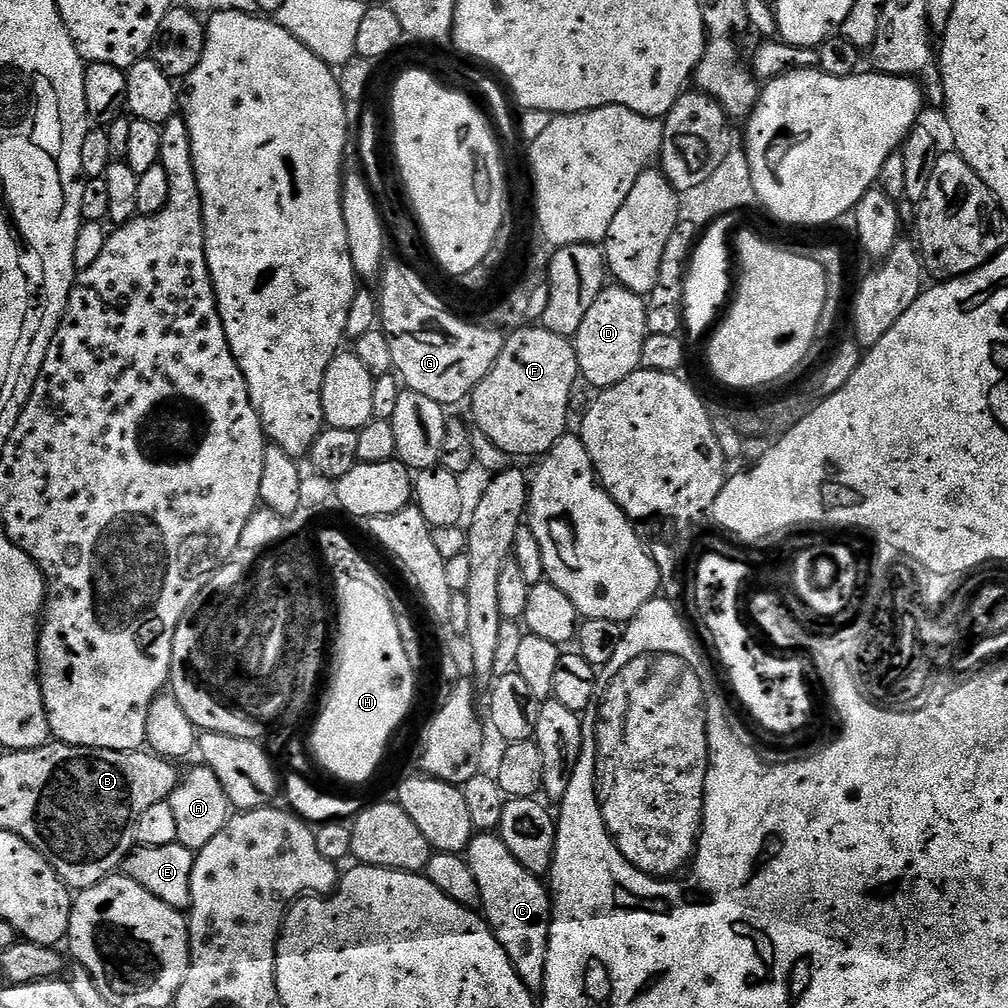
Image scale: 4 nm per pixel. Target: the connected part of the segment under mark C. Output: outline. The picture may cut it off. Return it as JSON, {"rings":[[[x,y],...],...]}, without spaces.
{"rings":[[[482,832],[473,835],[466,849],[466,859],[480,891],[480,908],[488,927],[498,938],[510,958],[518,978],[534,994],[544,991],[546,950],[552,925],[552,898],[545,881],[526,870],[498,834]]]}

